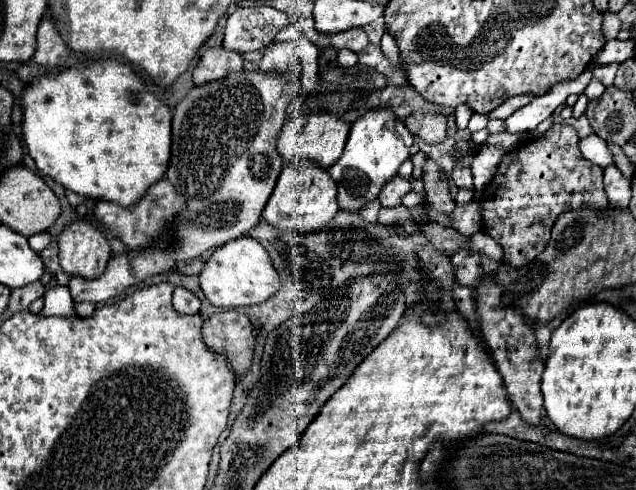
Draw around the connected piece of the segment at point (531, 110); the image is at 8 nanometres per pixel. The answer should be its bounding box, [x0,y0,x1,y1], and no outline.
[505,69,591,133]

